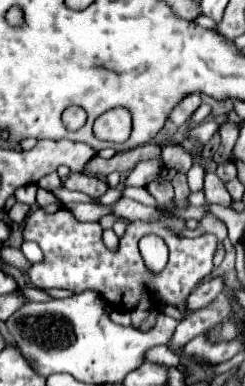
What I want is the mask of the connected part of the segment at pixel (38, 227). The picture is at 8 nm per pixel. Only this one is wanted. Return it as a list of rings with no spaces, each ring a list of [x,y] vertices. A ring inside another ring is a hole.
[[[156,179],[148,183],[144,189],[156,199],[158,203],[156,211],[160,213],[160,219],[130,221],[116,249],[108,249],[104,245],[100,223],[78,221],[68,209],[58,209],[52,215],[44,213],[42,209],[36,209],[34,213],[30,213],[24,223],[22,237],[24,241],[38,243],[38,247],[44,253],[44,259],[40,263],[34,263],[26,273],[30,277],[30,283],[34,283],[34,287],[38,289],[58,287],[58,289],[68,289],[72,293],[96,291],[116,311],[134,311],[142,295],[148,295],[150,299],[162,299],[164,303],[174,307],[184,307],[192,289],[198,285],[198,281],[210,275],[214,267],[212,259],[216,251],[216,237],[214,235],[206,235],[198,239],[180,237],[180,233],[186,229],[186,221],[170,215],[172,201],[174,201],[174,189],[170,181]],[[146,233],[160,235],[170,249],[168,265],[160,273],[152,273],[150,269],[142,267],[138,239],[144,237]]]

